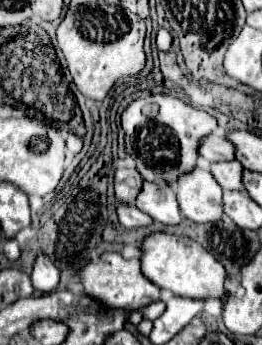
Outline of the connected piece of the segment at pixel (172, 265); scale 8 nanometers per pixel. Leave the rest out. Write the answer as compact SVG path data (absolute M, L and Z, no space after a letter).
M155 231L153 235L147 235L141 243L141 265L143 275L155 283L161 289L169 289L173 295L179 297L191 297L191 299L209 299L209 297L223 297L225 287L225 269L207 253L197 241L189 237L169 235L163 231Z

